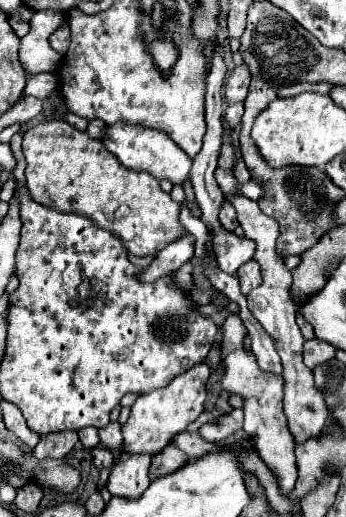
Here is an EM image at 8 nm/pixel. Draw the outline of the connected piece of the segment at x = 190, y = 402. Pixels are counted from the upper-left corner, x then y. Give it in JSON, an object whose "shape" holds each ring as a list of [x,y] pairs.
{"shape":[[[196,363],[186,373],[174,377],[166,387],[140,395],[130,409],[132,411],[130,419],[122,427],[122,433],[124,433],[122,451],[154,455],[162,451],[176,433],[186,431],[186,427],[194,423],[198,415],[204,411],[208,377],[210,377],[210,367],[206,363]]]}

